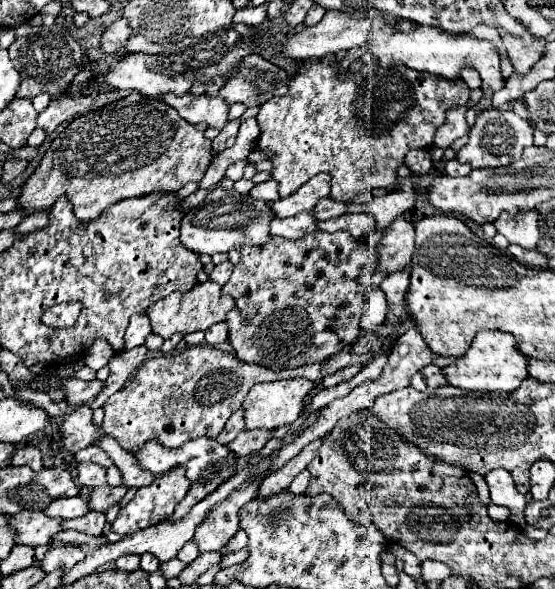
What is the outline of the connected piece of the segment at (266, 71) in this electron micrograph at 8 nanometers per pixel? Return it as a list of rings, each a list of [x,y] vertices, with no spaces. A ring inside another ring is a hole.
[[[251,55],[251,59],[245,59],[241,69],[227,79],[227,83],[219,89],[219,95],[227,105],[243,103],[249,107],[263,105],[279,95],[287,95],[287,91],[289,75],[261,55]]]

